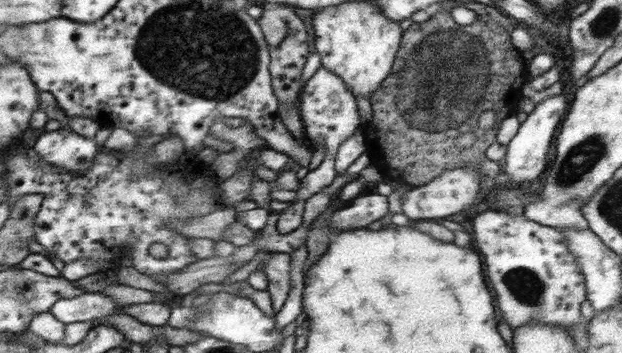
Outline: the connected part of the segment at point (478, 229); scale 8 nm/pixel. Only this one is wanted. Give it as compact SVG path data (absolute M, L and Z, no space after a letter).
M486 209L472 222L476 246L484 257L486 276L496 292L498 308L512 330L532 321L566 327L570 335L580 320L580 307L587 299L584 275L577 267L574 255L568 250L563 231L528 220L524 215L510 215L505 210Z

